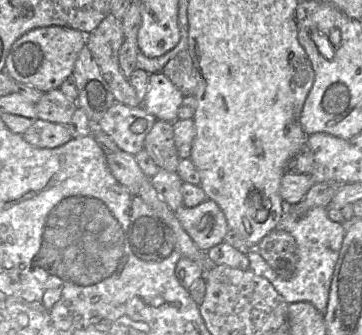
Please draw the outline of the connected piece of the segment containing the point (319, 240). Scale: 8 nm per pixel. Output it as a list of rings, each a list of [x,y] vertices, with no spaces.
[[[315,207],[295,219],[291,226],[281,227],[293,236],[297,244],[298,265],[292,278],[279,277],[255,248],[246,254],[249,269],[266,278],[287,303],[309,302],[323,314],[327,310],[331,281],[346,233],[346,225],[332,221],[327,210],[326,207]]]

